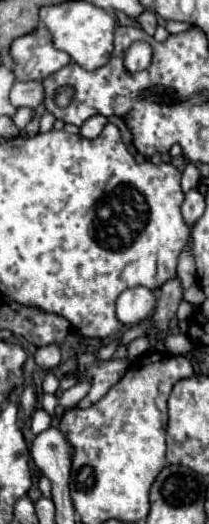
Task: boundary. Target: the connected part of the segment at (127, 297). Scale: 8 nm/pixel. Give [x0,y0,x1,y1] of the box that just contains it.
[116,286,156,326]

